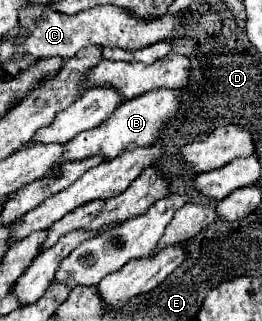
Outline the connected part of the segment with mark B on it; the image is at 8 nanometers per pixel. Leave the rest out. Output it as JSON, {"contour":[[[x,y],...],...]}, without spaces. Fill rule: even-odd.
{"contour":[[[159,88],[159,90],[147,92],[145,96],[137,96],[135,100],[127,100],[127,102],[119,104],[119,108],[99,128],[93,128],[93,130],[87,130],[87,132],[81,132],[79,136],[75,136],[75,140],[71,140],[65,146],[61,160],[57,164],[53,164],[51,170],[55,172],[65,162],[77,162],[77,160],[85,160],[91,156],[101,156],[103,160],[113,160],[133,148],[149,146],[159,136],[159,130],[163,130],[165,126],[169,126],[173,122],[177,108],[179,108],[179,92],[177,90]]]}

